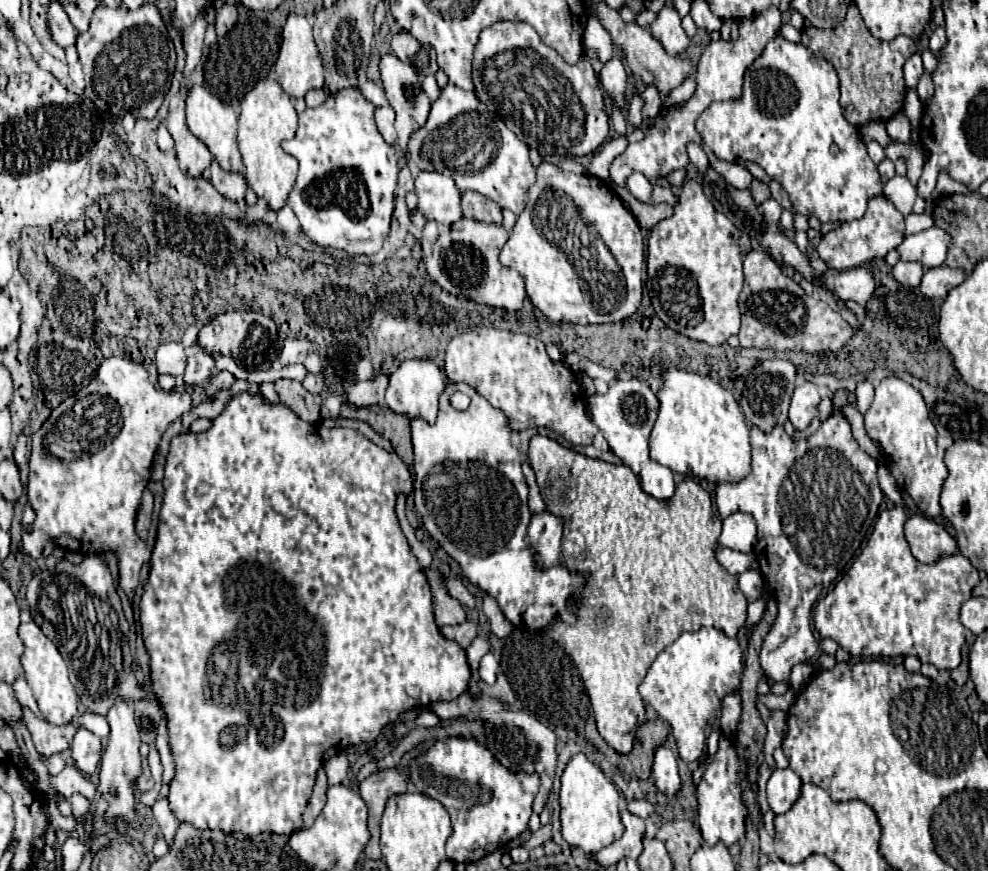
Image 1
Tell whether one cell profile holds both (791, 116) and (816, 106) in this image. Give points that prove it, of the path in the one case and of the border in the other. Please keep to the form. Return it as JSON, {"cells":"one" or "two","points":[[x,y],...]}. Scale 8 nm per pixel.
{"cells":"one","points":[[804,113]]}

